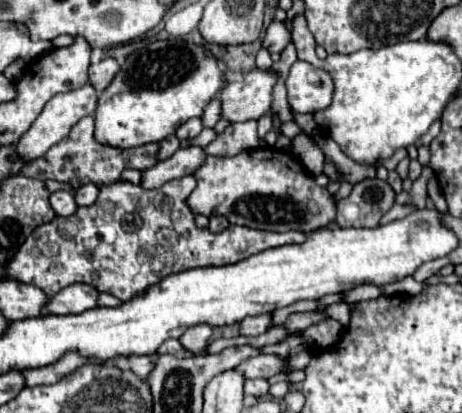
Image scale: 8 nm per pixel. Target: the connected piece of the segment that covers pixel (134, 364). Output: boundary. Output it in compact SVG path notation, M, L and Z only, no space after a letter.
M151 354L151 356L127 356L127 358L115 358L113 364L123 368L123 370L133 370L141 378L147 378L147 374L151 372L153 360L155 360L155 354Z

